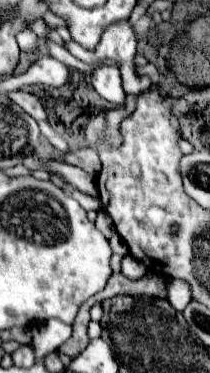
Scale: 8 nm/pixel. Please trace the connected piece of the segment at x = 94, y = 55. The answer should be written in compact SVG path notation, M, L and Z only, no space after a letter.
M123 19L119 23L111 23L109 29L103 31L101 43L99 43L99 47L95 51L86 51L73 41L63 43L63 47L73 57L77 57L77 59L85 63L94 64L102 60L103 57L117 61L119 69L121 69L125 93L139 95L141 91L145 91L151 85L151 79L135 75L135 65L133 65L135 45L137 45L137 39L135 39L135 33L133 33L133 27L131 27L129 19Z

